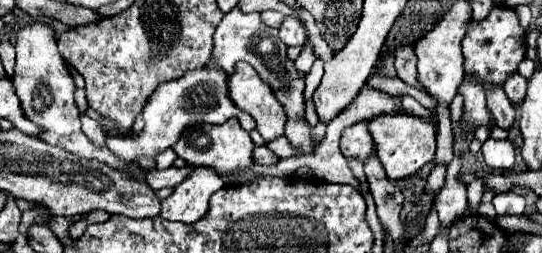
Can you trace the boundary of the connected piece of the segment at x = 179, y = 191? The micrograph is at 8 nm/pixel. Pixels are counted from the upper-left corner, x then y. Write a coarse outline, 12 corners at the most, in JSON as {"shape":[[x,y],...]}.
{"shape":[[192,167],[162,199],[160,217],[190,225],[224,185],[214,169]]}

